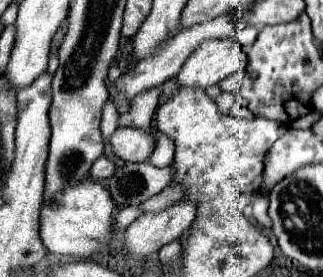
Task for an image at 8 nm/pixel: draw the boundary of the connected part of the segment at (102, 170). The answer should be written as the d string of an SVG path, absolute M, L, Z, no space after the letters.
M107 156L97 158L91 166L91 178L93 180L105 180L105 178L113 176L113 172L115 172L115 164Z

